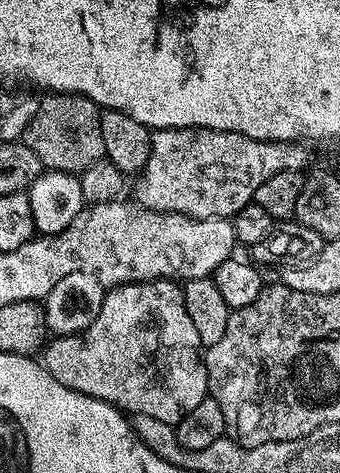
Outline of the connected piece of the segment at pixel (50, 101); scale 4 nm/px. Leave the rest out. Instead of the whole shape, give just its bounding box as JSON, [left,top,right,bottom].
[23,93,106,174]

